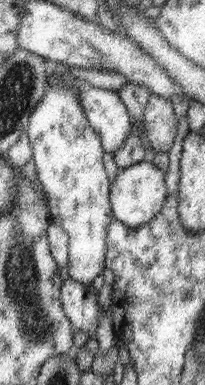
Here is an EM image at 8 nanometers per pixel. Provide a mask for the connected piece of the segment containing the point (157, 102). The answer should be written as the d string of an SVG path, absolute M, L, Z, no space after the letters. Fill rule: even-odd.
M152 94L144 114L145 134L149 139L152 155L159 151L168 152L178 133L178 117L174 115L172 103L168 98Z

